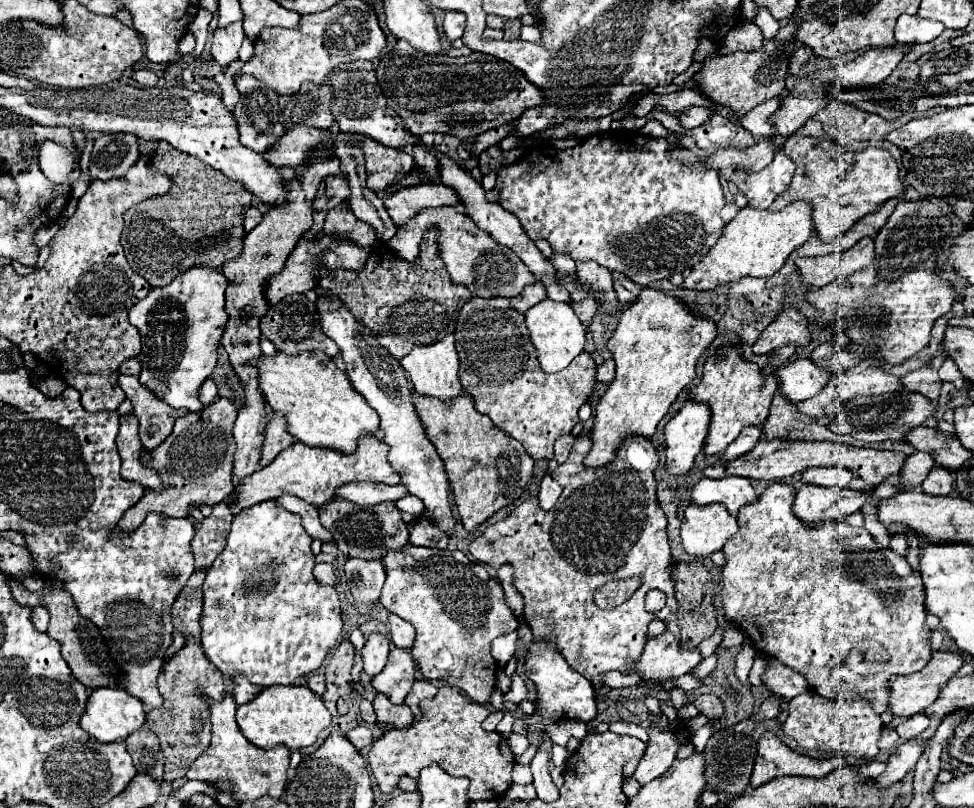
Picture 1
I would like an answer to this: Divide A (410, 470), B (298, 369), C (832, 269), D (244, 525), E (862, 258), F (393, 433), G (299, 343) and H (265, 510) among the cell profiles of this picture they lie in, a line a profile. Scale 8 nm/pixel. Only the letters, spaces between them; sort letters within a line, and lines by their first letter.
A F
B
C E
D H
G

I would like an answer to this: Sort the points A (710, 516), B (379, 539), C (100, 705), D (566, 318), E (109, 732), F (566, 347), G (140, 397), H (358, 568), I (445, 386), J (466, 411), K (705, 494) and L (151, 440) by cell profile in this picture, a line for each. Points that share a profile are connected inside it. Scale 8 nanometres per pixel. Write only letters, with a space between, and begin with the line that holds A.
A
B
C E
D F
G L
H
I
J
K

